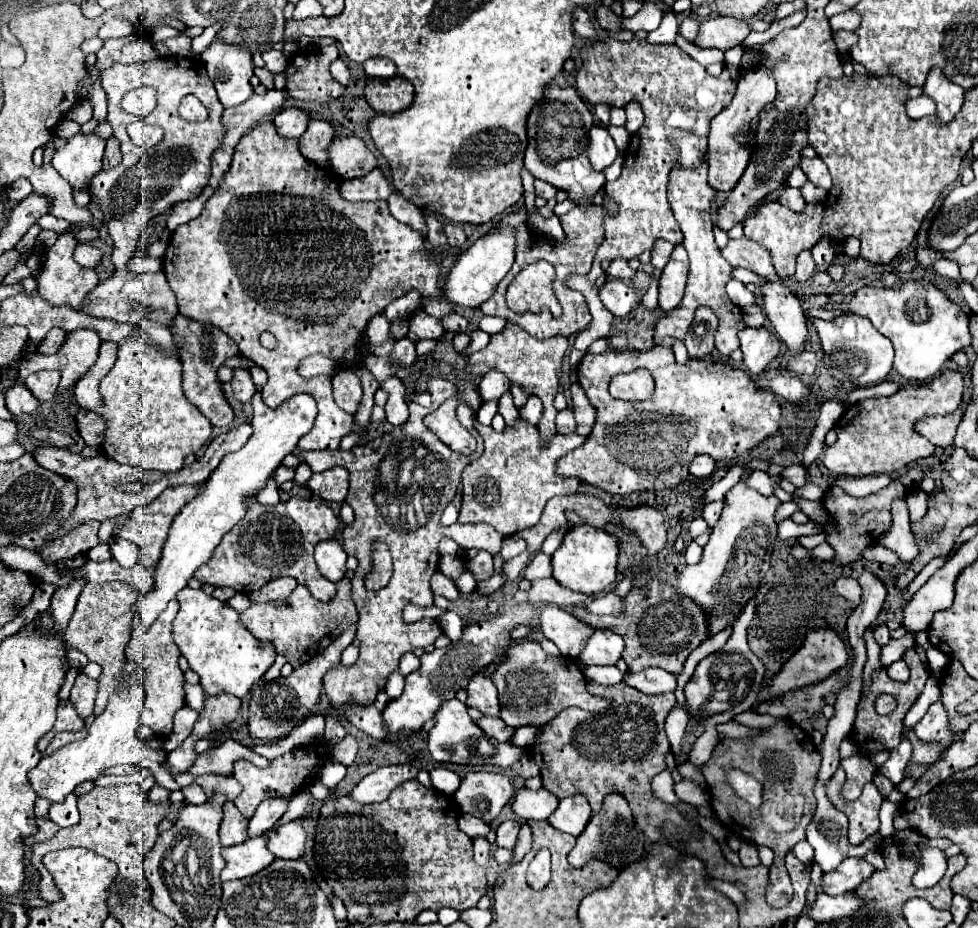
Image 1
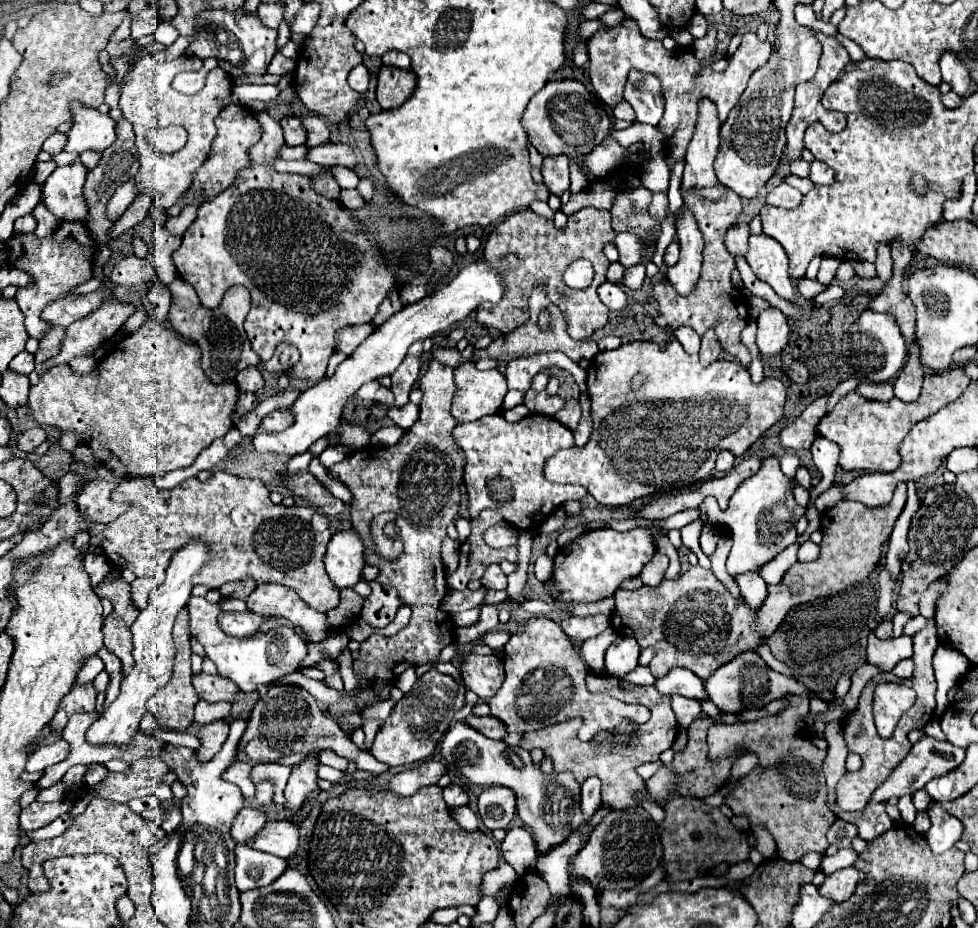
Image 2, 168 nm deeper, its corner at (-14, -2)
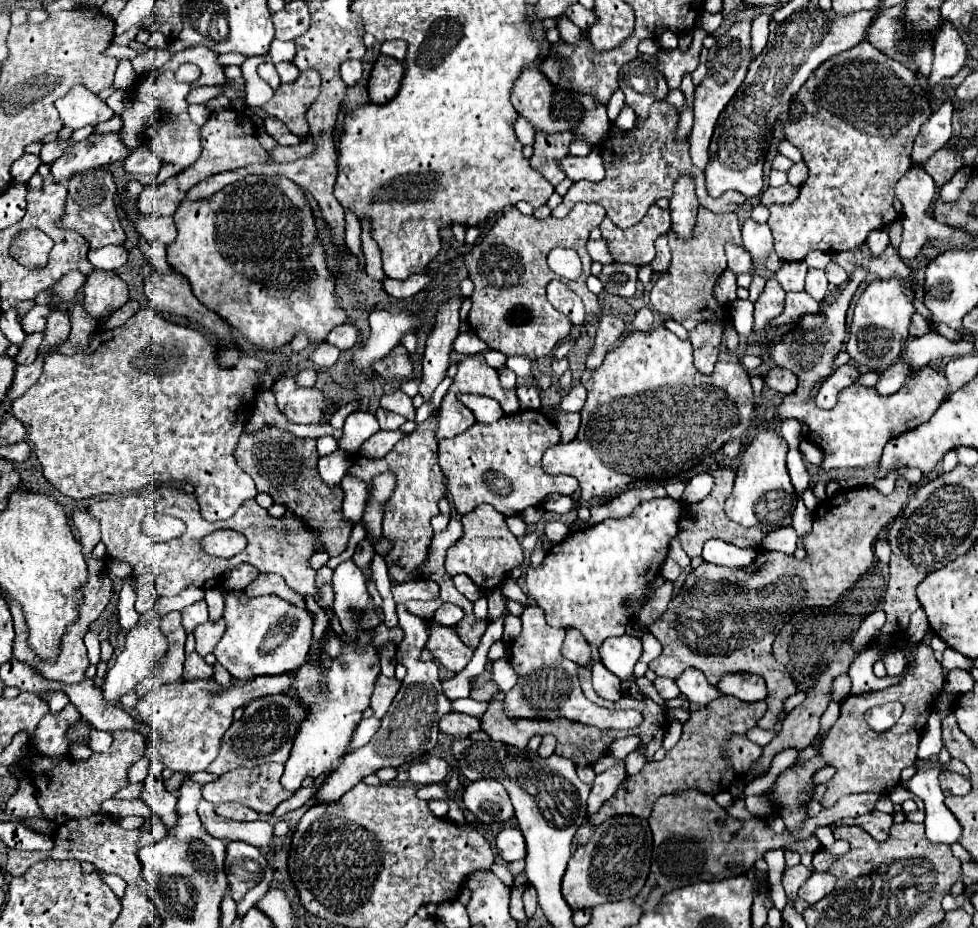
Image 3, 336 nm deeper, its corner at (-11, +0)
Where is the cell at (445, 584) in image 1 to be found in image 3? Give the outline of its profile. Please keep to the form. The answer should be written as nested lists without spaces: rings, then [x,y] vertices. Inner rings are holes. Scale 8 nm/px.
[[[479,504],[473,512],[461,518],[463,522],[463,538],[457,540],[445,558],[445,570],[449,576],[467,574],[479,588],[493,590],[499,588],[501,582],[507,578],[509,570],[523,564],[523,548],[519,540],[507,528],[505,516],[495,512],[491,504]]]

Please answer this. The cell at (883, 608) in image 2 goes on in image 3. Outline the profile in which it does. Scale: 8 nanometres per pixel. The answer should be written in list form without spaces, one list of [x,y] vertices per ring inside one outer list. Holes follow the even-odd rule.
[[[878,539],[874,545],[874,552],[879,562],[883,564],[889,564],[891,550],[886,539]]]

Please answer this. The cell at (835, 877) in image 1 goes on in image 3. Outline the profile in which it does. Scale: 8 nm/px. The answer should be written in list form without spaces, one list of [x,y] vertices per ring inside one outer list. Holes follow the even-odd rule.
[[[813,872],[809,876],[809,880],[799,888],[799,896],[803,900],[807,900],[809,904],[817,904],[823,896],[827,896],[831,890],[835,888],[835,876],[831,876],[829,872],[821,874],[821,872]]]

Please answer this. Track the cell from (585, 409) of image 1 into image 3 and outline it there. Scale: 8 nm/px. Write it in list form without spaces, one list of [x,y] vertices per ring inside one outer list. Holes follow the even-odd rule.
[[[543,406],[541,410],[547,414],[557,414],[555,424],[561,432],[561,442],[575,440],[575,434],[579,432],[579,414],[577,412],[561,412],[557,406]]]

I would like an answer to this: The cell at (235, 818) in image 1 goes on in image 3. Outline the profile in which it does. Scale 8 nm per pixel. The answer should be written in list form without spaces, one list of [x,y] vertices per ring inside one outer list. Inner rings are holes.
[[[231,802],[217,804],[215,812],[219,816],[227,818],[227,820],[237,820],[237,822],[253,822],[253,820],[259,818],[259,814],[255,810],[251,810],[251,808],[243,806],[243,804],[231,804]]]

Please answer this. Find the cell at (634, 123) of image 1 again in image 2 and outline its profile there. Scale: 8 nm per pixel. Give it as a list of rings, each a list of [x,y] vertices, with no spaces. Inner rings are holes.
[[[630,70],[624,88],[624,100],[630,102],[630,106],[634,108],[638,122],[652,126],[660,122],[664,112],[664,96],[662,96],[660,80],[654,74]]]

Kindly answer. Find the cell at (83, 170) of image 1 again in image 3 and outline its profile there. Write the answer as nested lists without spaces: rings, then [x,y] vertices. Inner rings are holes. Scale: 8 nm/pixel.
[[[73,86],[71,92],[55,102],[63,126],[79,130],[83,126],[97,126],[113,118],[113,110],[93,92],[83,86]]]

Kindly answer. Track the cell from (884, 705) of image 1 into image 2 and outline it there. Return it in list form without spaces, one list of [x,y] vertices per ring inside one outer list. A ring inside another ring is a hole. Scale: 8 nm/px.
[[[882,682],[874,692],[874,724],[882,738],[890,738],[900,716],[914,704],[916,694],[908,686]]]

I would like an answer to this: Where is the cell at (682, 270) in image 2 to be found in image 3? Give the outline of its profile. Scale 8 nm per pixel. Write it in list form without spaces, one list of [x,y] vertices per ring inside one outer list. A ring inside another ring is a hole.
[[[681,176],[673,188],[673,198],[669,204],[671,210],[671,230],[679,240],[691,240],[695,218],[697,218],[697,196],[695,186],[689,176]]]

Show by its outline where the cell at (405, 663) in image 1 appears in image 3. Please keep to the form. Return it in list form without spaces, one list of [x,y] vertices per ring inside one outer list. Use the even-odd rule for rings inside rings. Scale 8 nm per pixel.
[[[505,658],[491,662],[491,674],[493,674],[493,682],[499,686],[501,692],[507,692],[517,682],[517,674]]]

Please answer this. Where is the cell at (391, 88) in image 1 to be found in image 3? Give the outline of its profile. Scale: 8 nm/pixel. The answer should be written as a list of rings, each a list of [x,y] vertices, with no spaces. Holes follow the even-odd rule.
[[[379,56],[371,78],[369,78],[369,98],[373,104],[387,104],[399,92],[405,68],[399,60],[391,56]]]

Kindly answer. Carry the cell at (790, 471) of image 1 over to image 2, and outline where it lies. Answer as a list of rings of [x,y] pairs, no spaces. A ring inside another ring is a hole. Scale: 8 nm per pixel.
[[[890,382],[884,384],[860,384],[860,388],[856,390],[858,394],[862,394],[868,400],[890,400],[894,398],[894,388]]]

